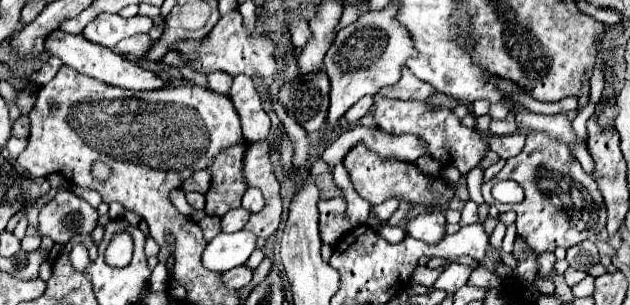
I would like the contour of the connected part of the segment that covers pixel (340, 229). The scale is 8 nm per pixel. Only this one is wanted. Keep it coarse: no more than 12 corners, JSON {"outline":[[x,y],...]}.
{"outline":[[343,197],[319,201],[319,231],[335,245],[351,229]]}

